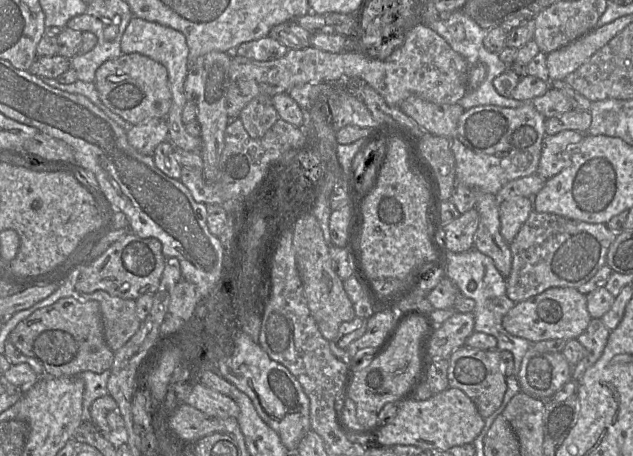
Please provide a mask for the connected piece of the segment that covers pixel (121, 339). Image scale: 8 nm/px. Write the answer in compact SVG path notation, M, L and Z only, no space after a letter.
M106 291L92 293L73 292L78 300L99 302L104 339L109 348L119 350L138 330L141 321L136 315L136 300L112 296Z

